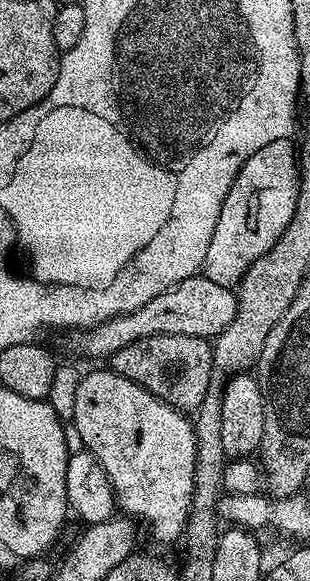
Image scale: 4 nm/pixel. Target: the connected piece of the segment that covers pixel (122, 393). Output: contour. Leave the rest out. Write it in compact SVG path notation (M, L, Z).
M105 368L105 370L92 370L89 374L85 373L81 377L78 384L78 396L74 396L74 416L70 422L71 425L76 425L76 434L80 437L79 445L87 450L89 454L94 455L101 468L106 472L106 476L112 485L112 492L116 495L117 507L129 519L137 520L136 518L141 518L142 521L149 522L152 525L152 534L158 541L179 543L186 533L188 515L192 509L192 493L196 490L194 482L194 474L196 472L196 431L189 415L174 409L173 406L168 406L161 398L155 398L148 390L143 390L138 384L126 380L126 376L116 373L111 368Z

